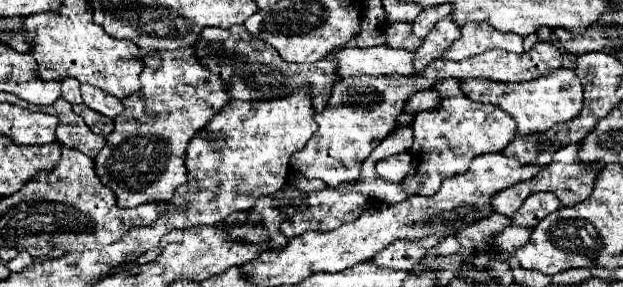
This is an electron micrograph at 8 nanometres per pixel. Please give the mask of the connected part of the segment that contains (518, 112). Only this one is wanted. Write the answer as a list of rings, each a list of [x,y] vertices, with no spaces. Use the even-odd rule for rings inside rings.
[[[566,67],[546,75],[542,79],[532,79],[521,83],[502,83],[490,79],[466,79],[462,81],[462,91],[480,103],[492,103],[504,109],[516,121],[516,135],[526,137],[534,133],[544,133],[550,127],[574,119],[582,111],[582,83]]]

